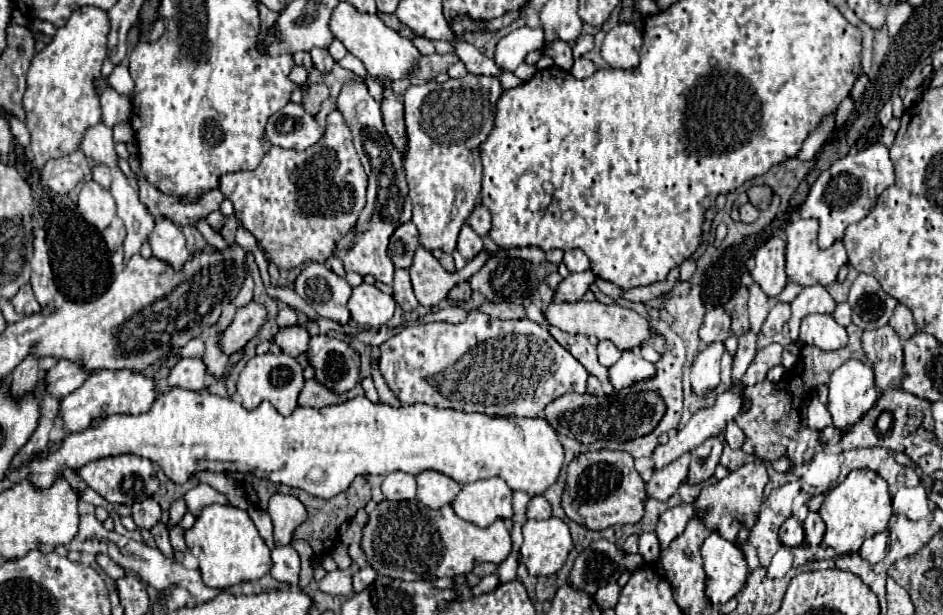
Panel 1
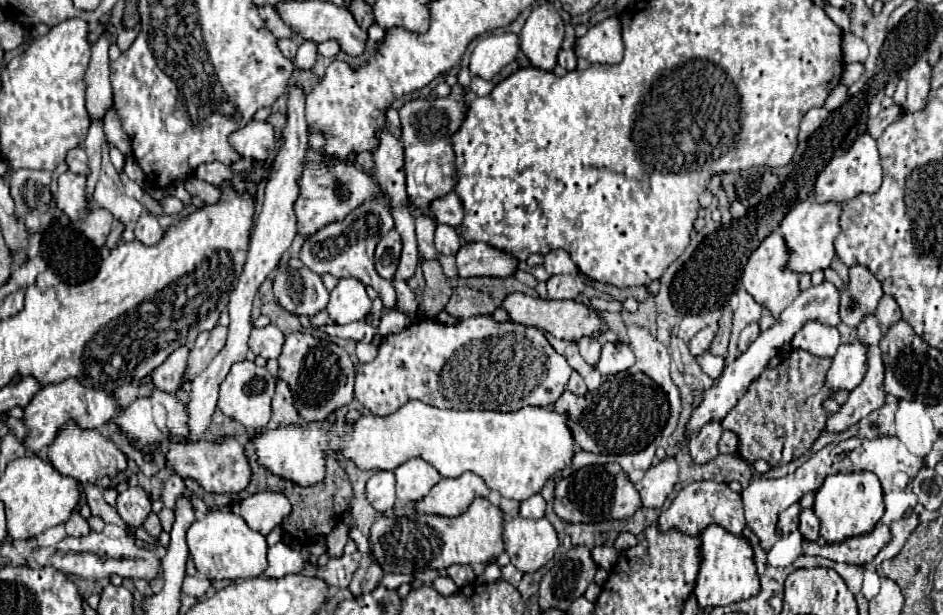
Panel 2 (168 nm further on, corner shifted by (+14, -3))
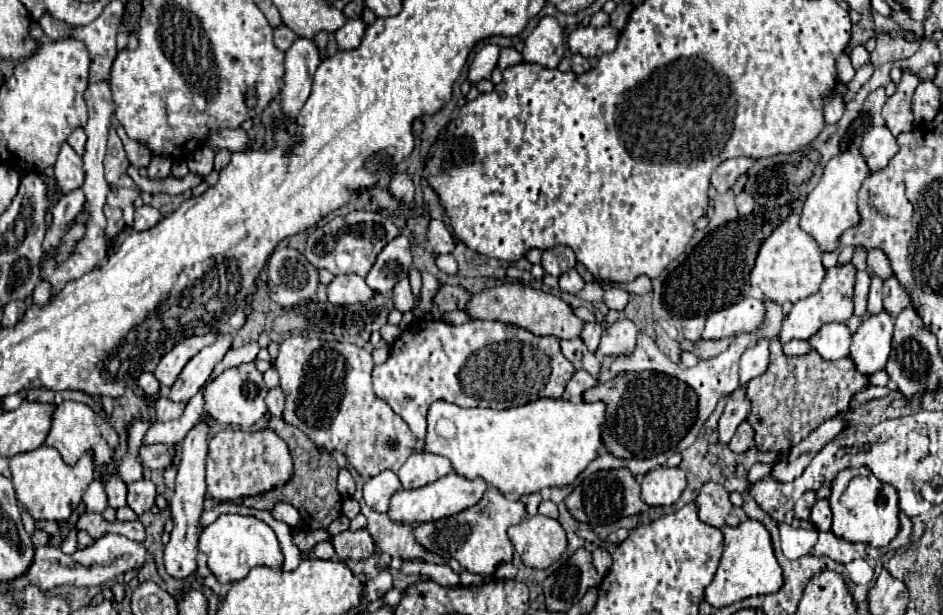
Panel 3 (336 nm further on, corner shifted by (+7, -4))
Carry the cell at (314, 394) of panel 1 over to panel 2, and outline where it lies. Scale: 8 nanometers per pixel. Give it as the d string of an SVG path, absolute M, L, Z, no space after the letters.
M278 380L276 384L276 394L272 398L272 420L270 426L284 426L298 422L300 414L294 406L294 398L290 392L290 386L284 380Z

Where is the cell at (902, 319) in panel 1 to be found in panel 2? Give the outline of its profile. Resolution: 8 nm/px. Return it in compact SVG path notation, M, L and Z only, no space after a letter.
M886 294L882 296L882 300L876 308L876 320L884 332L886 332L886 328L890 328L898 320L902 320L902 312L900 312L900 308L892 296L886 296Z

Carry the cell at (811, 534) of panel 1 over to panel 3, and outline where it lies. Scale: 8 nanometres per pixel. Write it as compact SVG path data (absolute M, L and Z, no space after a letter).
M819 499L811 509L811 521L819 531L831 529L831 507L827 499Z

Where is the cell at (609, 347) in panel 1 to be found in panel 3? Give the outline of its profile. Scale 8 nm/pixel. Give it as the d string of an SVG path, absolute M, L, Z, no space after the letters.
M585 323L583 331L581 331L581 339L585 341L585 345L587 345L587 349L589 349L591 353L597 351L601 333L603 333L603 325L601 325L601 323Z

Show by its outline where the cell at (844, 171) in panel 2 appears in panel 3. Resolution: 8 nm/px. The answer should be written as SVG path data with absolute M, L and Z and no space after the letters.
M871 127L861 141L861 153L867 159L867 165L871 171L883 169L889 159L897 153L897 141L893 133L883 127Z

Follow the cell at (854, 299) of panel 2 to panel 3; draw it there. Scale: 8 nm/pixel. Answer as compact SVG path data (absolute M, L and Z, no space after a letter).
M871 249L867 253L867 265L871 267L871 271L875 275L879 275L881 279L887 279L893 275L891 271L891 265L889 265L889 259L885 257L885 253L881 253L881 249Z

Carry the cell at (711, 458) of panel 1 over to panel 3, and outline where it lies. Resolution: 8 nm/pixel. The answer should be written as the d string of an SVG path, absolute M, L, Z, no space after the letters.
M739 387L737 391L731 393L727 405L725 405L725 411L719 419L719 441L721 443L729 443L729 439L733 437L735 429L747 419L751 411L751 403L745 395L745 389Z

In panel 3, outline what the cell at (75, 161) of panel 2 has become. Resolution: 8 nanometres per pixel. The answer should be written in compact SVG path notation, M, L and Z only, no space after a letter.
M81 127L75 129L75 131L69 135L69 139L67 139L67 143L69 143L79 155L83 155L83 151L85 151L85 141L87 141L87 137L85 137L85 133L83 133Z

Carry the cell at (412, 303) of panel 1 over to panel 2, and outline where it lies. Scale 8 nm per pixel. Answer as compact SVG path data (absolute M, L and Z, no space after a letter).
M392 280L394 288L396 288L396 294L398 294L398 306L410 314L410 317L415 317L418 314L418 302L416 302L416 296L414 292L408 288L406 282L400 282L400 280Z

